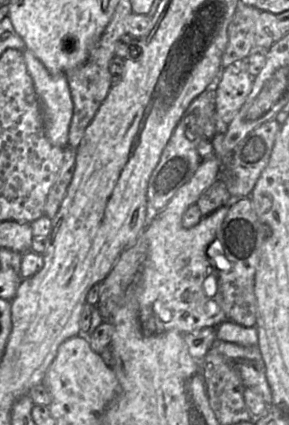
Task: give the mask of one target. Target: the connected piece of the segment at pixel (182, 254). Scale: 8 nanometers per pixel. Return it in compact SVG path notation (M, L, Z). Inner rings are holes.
M215 153L203 159L191 179L178 189L166 207L145 223L148 252L136 284L139 288L140 322L147 334L160 334L170 330L188 334L206 327L217 328L228 320L222 308L219 269L207 254L207 248L215 241L230 204L202 217L191 228L185 228L182 224L185 211L219 178L221 169L222 160Z

